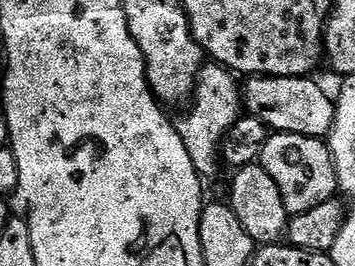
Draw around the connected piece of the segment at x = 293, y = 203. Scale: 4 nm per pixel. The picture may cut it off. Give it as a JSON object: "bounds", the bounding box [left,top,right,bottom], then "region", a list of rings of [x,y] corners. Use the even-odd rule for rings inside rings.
{"bounds":[260,133,339,215],"region":[[[271,133],[263,146],[260,165],[272,176],[284,200],[287,215],[309,212],[316,204],[324,204],[339,193],[334,156],[323,139],[299,134]]]}

